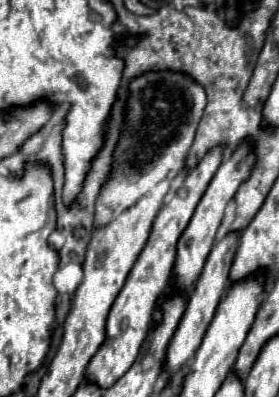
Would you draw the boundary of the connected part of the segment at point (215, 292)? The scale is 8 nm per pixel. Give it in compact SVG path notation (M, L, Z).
M231 230L227 232L219 242L215 242L207 262L205 262L205 268L201 272L201 276L197 278L195 282L195 288L191 292L191 298L187 302L187 310L179 322L179 330L175 330L171 342L169 342L169 348L167 348L167 370L171 372L177 372L183 364L187 364L187 360L195 354L195 350L199 348L203 336L205 336L205 330L207 326L211 324L211 318L215 316L215 310L225 294L225 288L229 286L229 270L231 270L231 264L233 264L233 258L235 258L235 252L237 252L237 246L239 246L239 232L237 230Z

